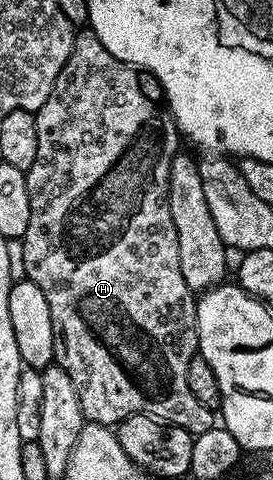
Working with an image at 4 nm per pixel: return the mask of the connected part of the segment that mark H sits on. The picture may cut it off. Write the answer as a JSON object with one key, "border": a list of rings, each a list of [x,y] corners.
{"border":[[[76,31],[69,58],[61,74],[57,74],[57,82],[49,98],[45,98],[45,102],[35,113],[37,158],[31,169],[26,172],[31,213],[29,226],[21,237],[27,271],[26,279],[34,282],[41,290],[41,294],[45,294],[45,302],[49,302],[49,314],[53,318],[55,327],[55,360],[62,364],[69,378],[73,378],[73,386],[81,402],[84,421],[117,426],[130,416],[153,416],[160,422],[176,424],[181,430],[196,437],[205,434],[205,430],[216,427],[217,416],[212,409],[197,402],[197,398],[193,398],[193,390],[189,390],[189,362],[199,350],[199,323],[195,309],[197,296],[181,274],[181,254],[177,254],[177,226],[173,222],[169,204],[171,194],[169,174],[173,158],[180,151],[181,133],[175,127],[170,111],[163,106],[158,108],[147,97],[138,75],[140,76],[140,73],[132,65],[113,58],[113,54],[105,50],[105,46],[99,41],[95,32]]]}

